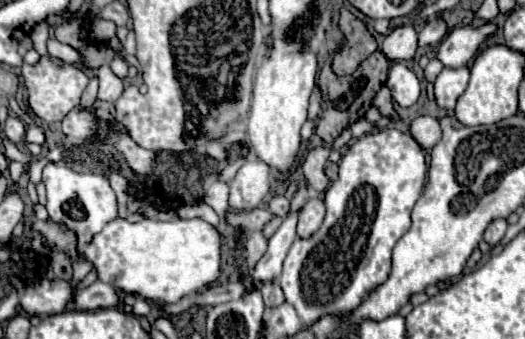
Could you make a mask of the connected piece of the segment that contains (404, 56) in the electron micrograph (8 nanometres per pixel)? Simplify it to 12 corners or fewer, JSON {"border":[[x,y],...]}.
{"border":[[412,25],[390,31],[382,53],[390,61],[408,61],[418,49]]}

